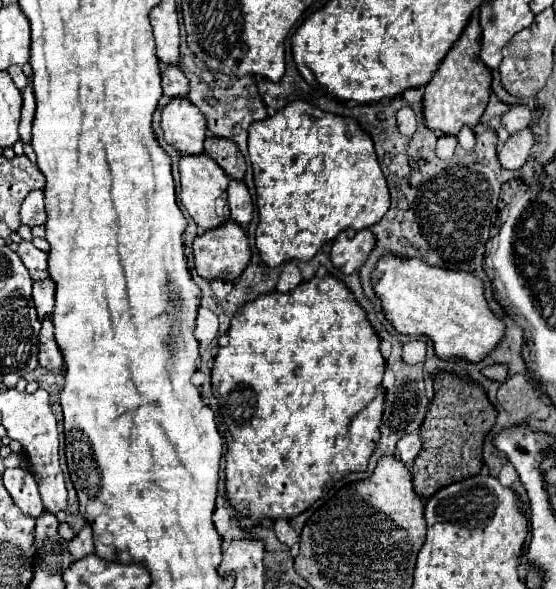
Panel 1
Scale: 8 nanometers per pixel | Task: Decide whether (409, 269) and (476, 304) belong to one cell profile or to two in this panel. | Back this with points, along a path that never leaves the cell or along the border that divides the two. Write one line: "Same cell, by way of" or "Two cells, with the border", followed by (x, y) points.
Same cell, by way of (444, 282)

